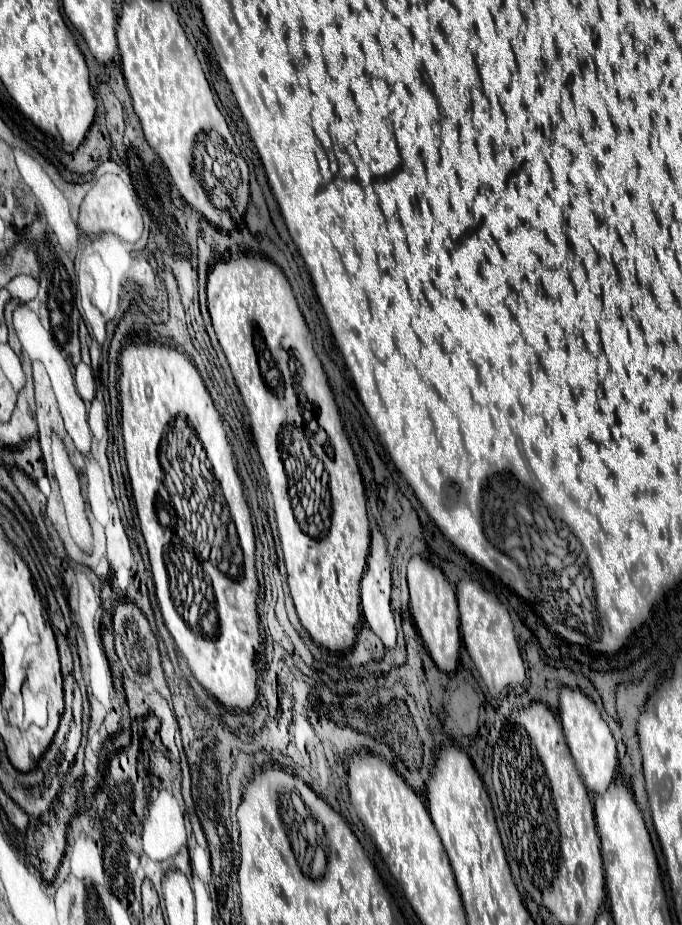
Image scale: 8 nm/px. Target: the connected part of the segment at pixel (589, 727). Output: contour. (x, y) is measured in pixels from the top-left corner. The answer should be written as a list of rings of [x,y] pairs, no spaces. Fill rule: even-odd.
[[[563,687],[561,689],[561,705],[559,705],[559,717],[561,717],[561,725],[563,725],[563,733],[569,745],[569,751],[573,755],[575,767],[587,787],[587,791],[591,793],[603,793],[607,791],[607,787],[613,783],[613,777],[617,773],[617,749],[615,749],[615,739],[607,727],[607,723],[601,719],[599,709],[595,707],[595,703],[581,693],[579,689],[569,689]]]

